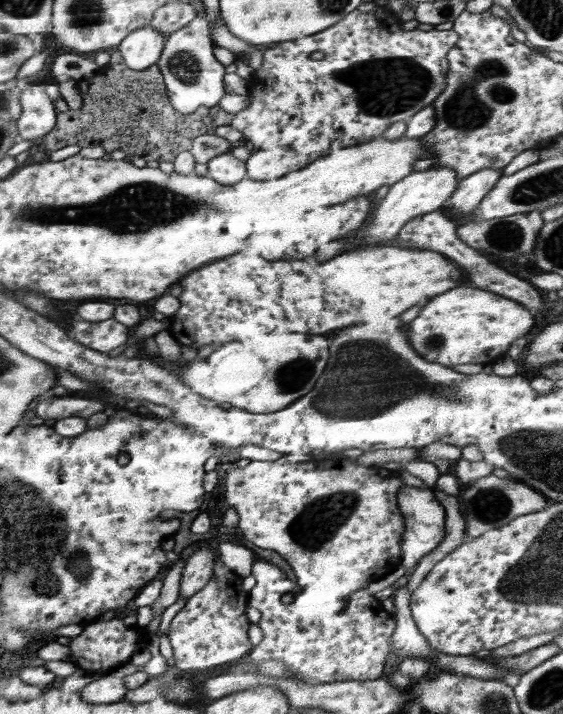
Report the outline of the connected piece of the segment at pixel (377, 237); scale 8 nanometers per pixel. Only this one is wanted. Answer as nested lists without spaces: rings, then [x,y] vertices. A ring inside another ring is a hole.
[[[436,167],[413,171],[409,176],[406,176],[403,182],[394,183],[378,207],[373,208],[371,223],[364,231],[364,244],[380,245],[386,240],[392,240],[398,236],[398,231],[405,226],[406,222],[412,218],[440,210],[456,190],[459,181],[455,170],[448,167]]]

